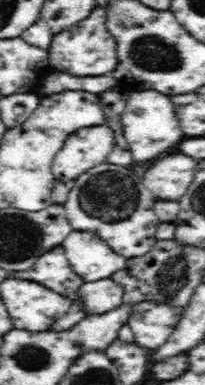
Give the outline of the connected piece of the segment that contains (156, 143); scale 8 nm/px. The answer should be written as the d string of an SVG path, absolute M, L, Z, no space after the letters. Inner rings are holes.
M154 90L130 94L126 112L122 114L122 128L124 128L124 136L130 144L132 156L138 162L156 158L158 154L162 154L164 150L168 150L170 146L174 146L176 142L180 142L184 138L182 128L180 128L178 118L176 118L176 112L174 112L174 104L170 102L168 96L154 92Z

